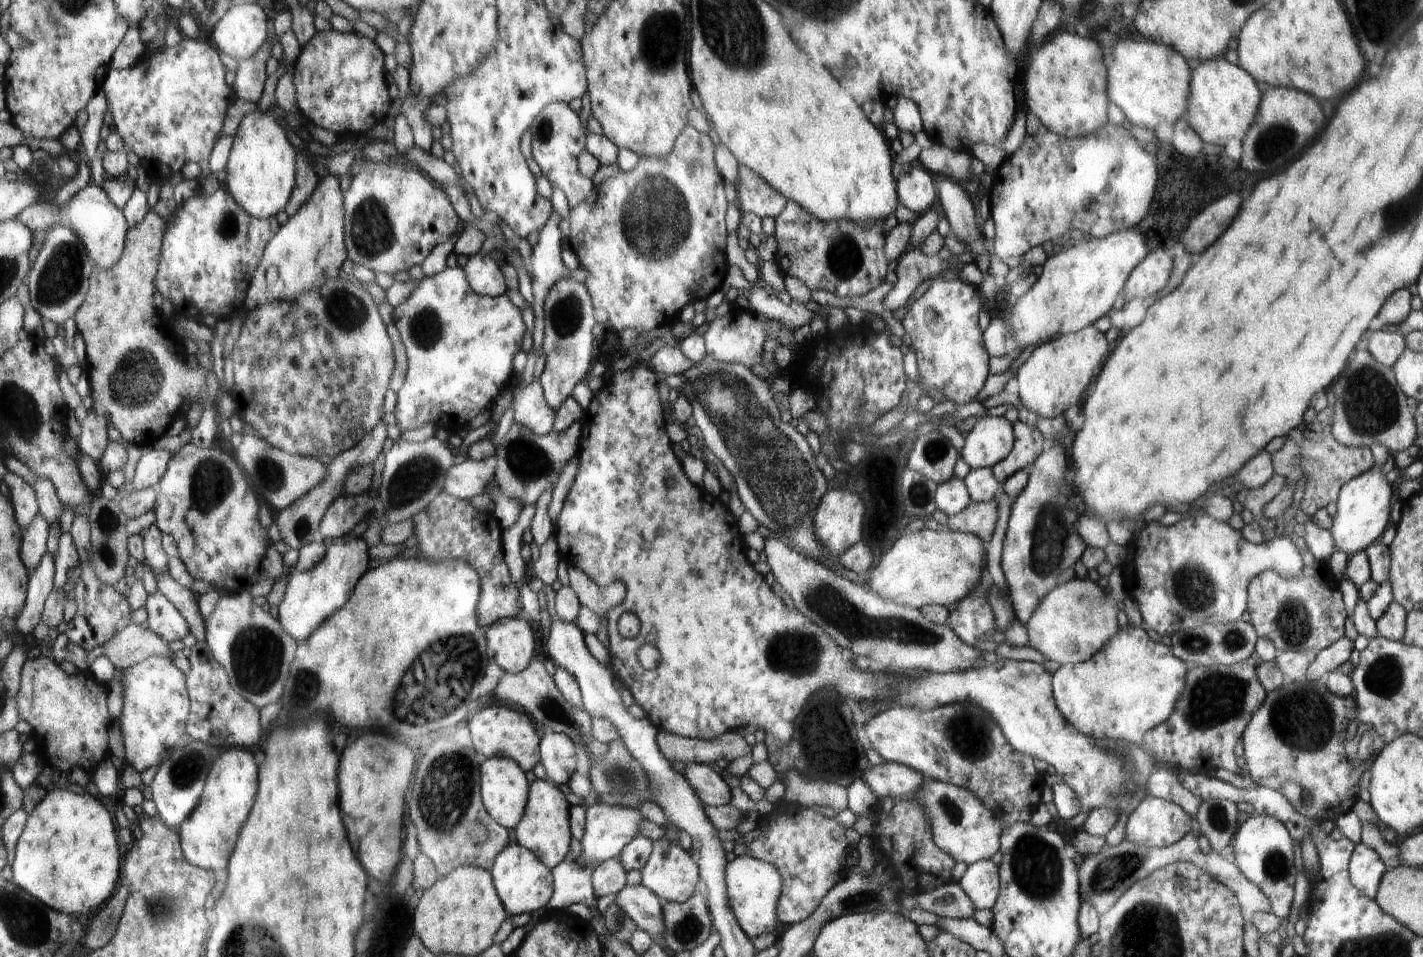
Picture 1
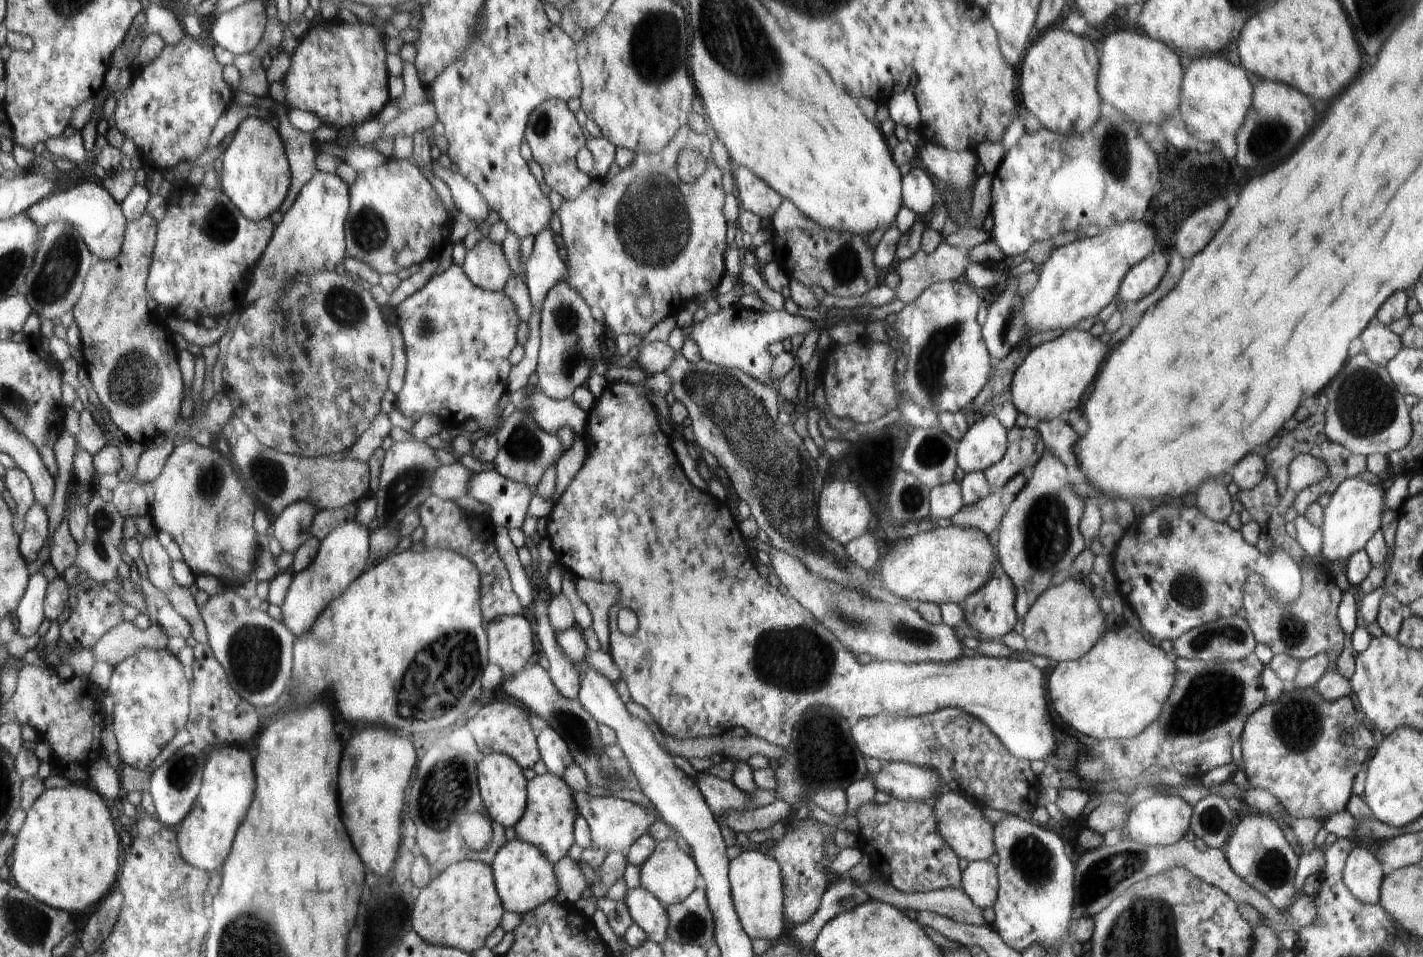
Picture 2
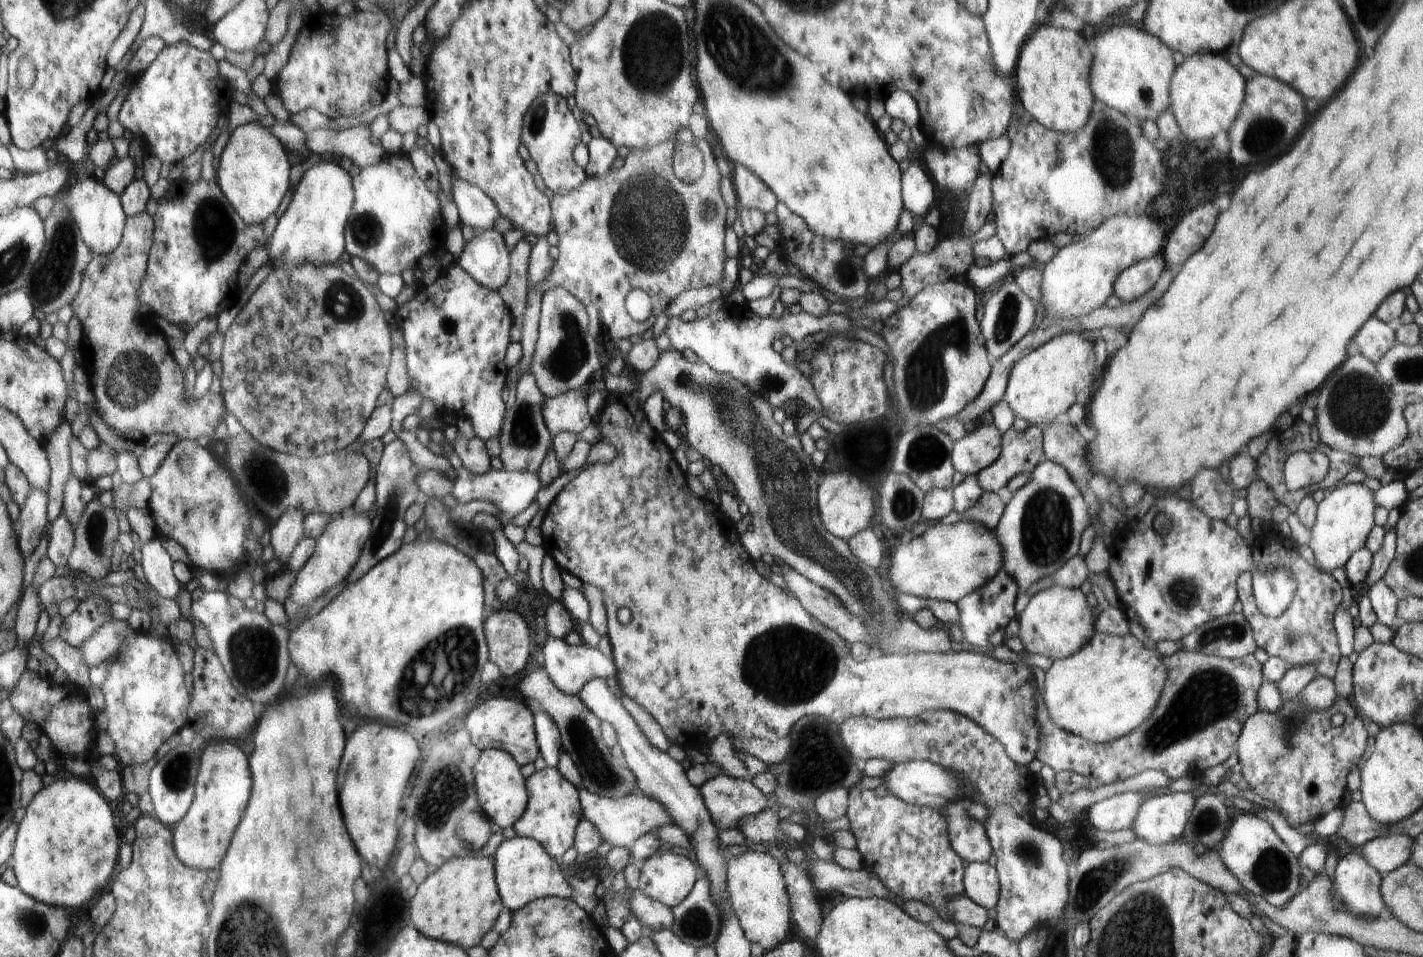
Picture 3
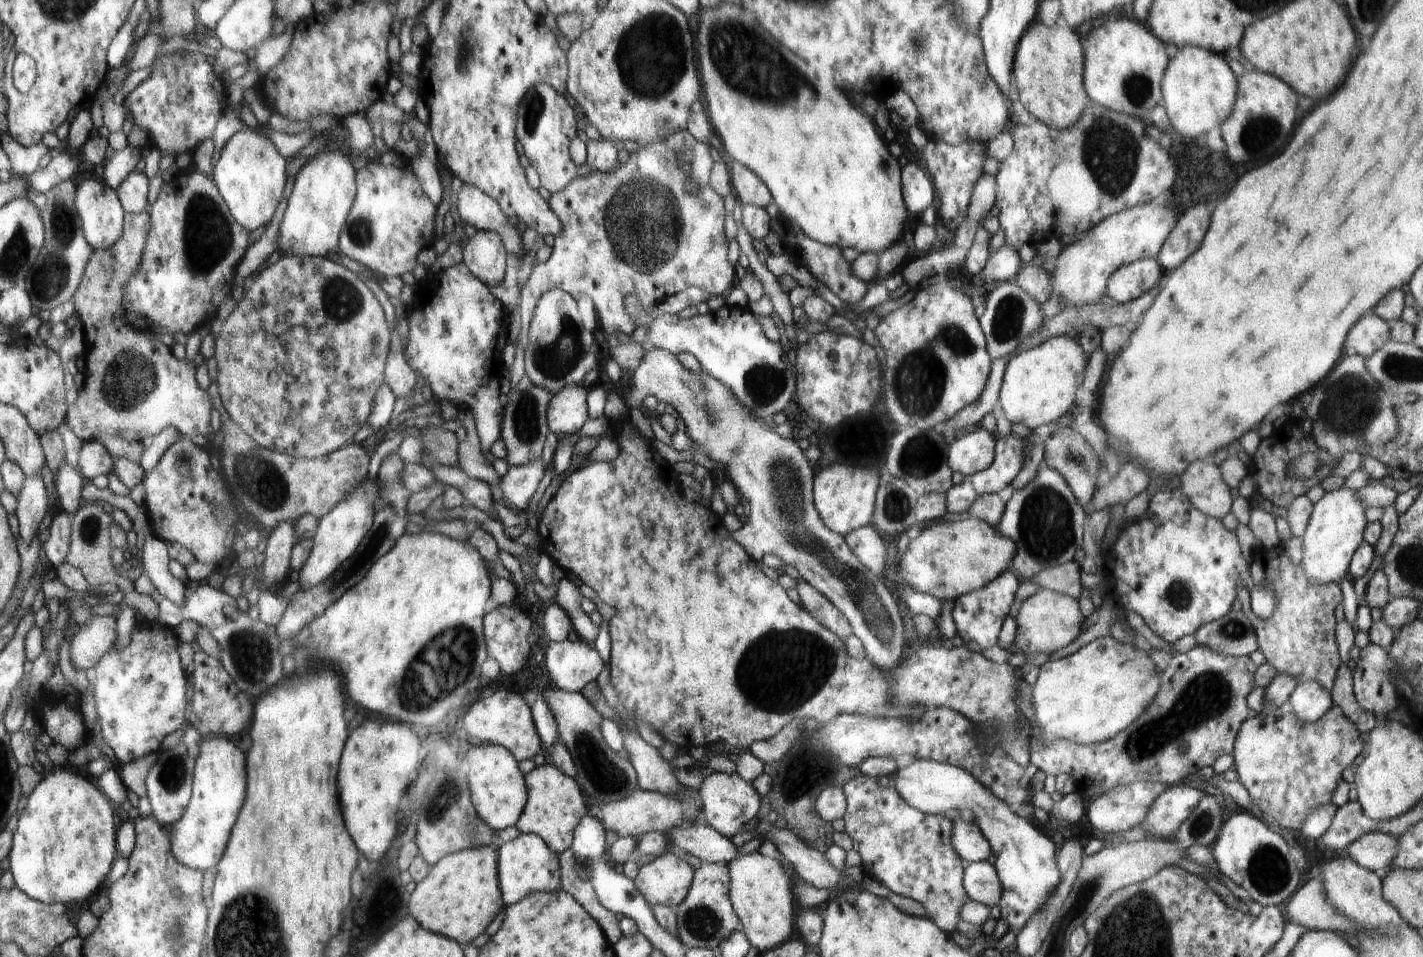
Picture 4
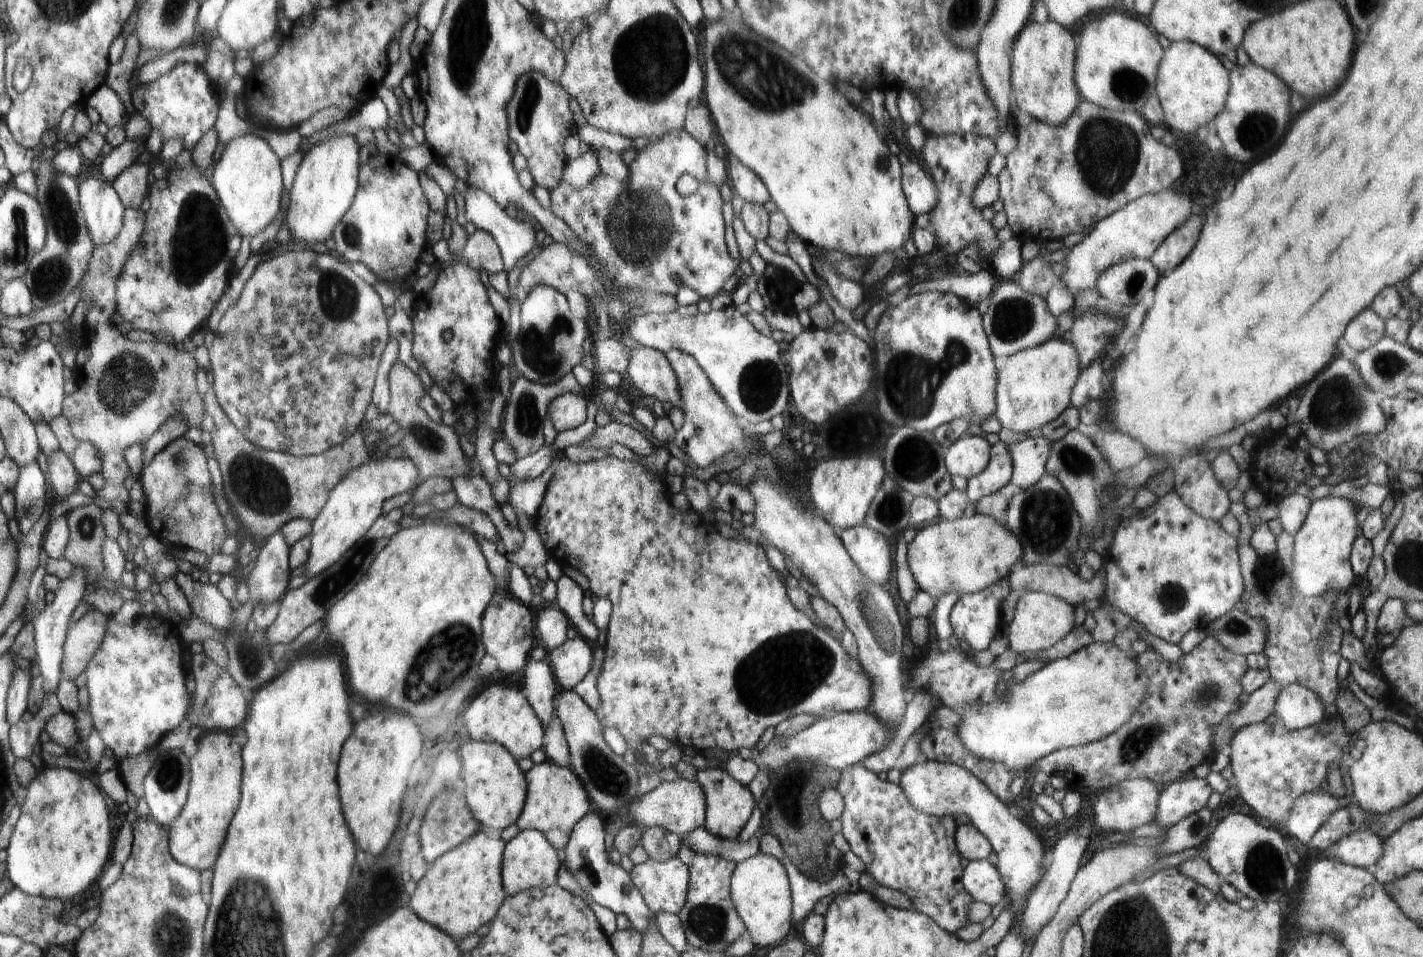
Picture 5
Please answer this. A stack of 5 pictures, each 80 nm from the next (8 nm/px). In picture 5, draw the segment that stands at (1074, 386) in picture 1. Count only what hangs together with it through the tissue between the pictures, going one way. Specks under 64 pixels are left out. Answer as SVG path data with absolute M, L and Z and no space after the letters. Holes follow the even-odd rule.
M1054 336L1044 344L1028 347L999 362L995 415L1008 430L1025 432L1042 428L1070 406L1070 393L1080 374L1079 352L1074 344Z

